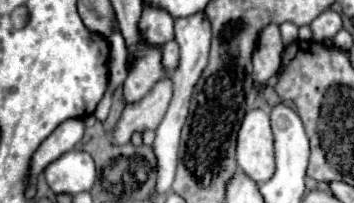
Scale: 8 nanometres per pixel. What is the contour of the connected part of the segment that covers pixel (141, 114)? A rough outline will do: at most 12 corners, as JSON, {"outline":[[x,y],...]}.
{"outline":[[162,78],[138,102],[128,104],[112,130],[112,144],[134,132],[156,130],[172,98]]}

